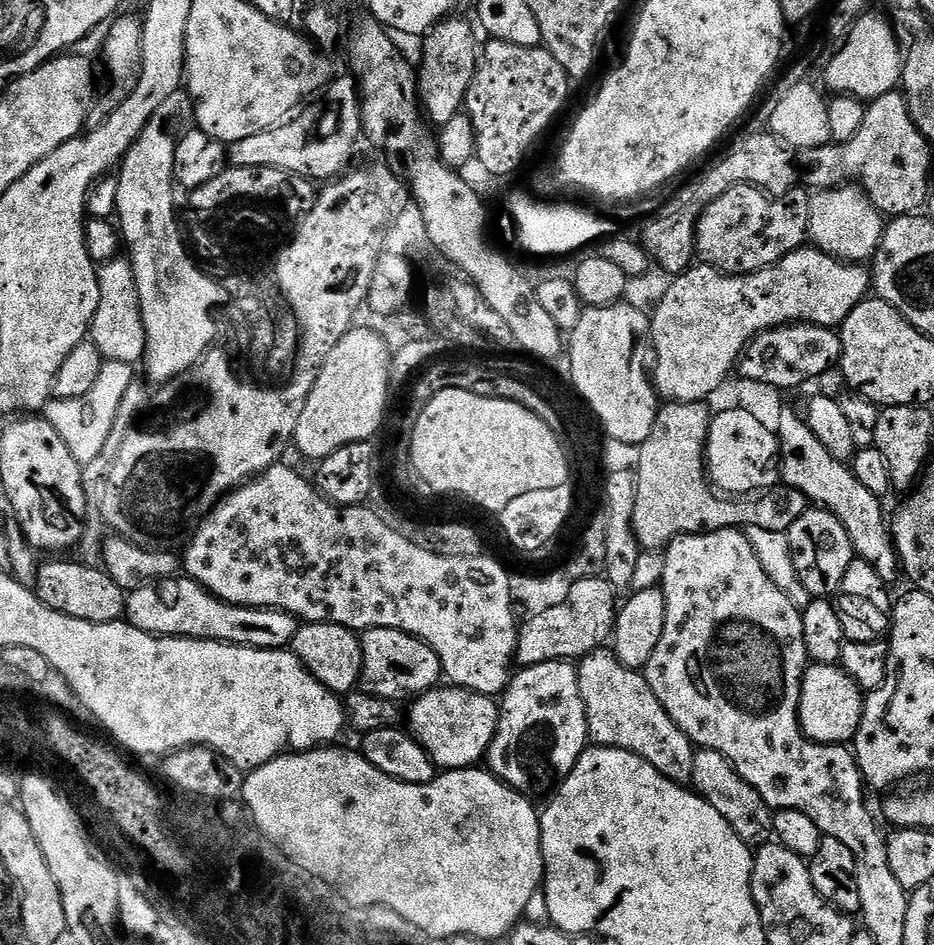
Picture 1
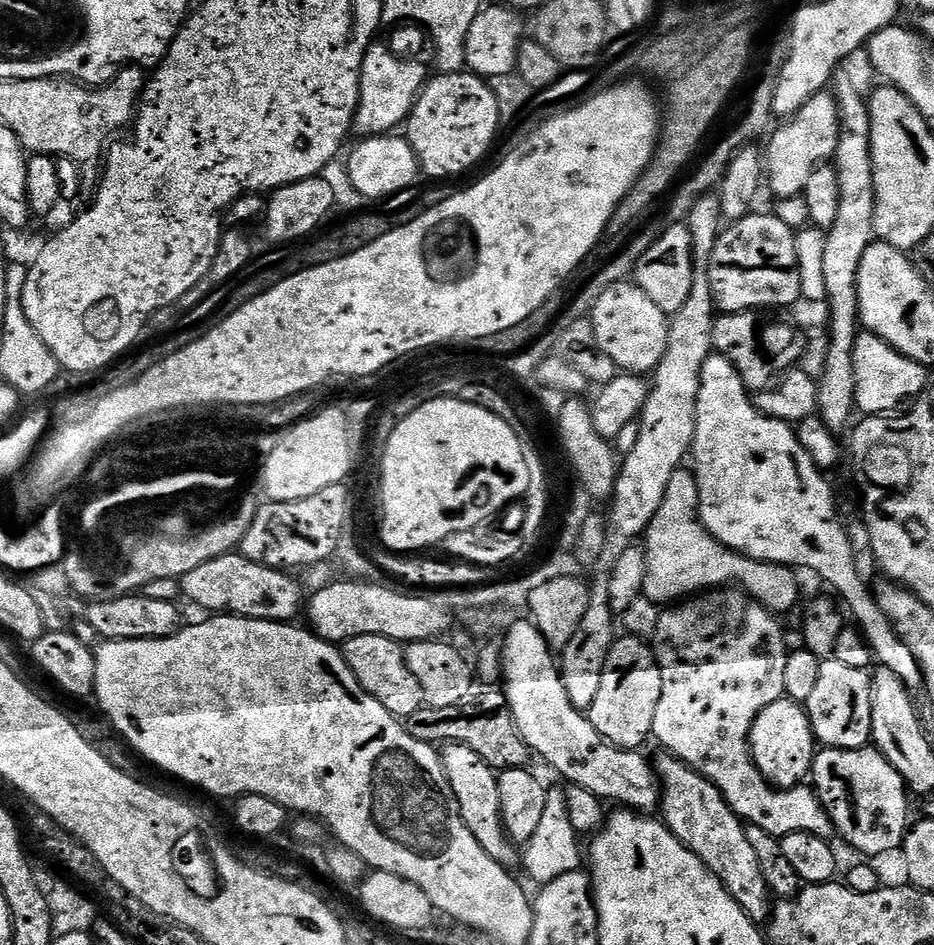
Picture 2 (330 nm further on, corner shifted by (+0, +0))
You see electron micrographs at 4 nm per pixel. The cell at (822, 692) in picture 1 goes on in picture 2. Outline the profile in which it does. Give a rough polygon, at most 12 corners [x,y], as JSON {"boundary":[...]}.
{"boundary":[[775,700],[748,739],[773,788],[809,779],[818,741],[803,703]]}

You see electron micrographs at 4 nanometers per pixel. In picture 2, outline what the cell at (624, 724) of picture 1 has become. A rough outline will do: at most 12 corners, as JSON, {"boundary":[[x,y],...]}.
{"boundary":[[677,756],[654,760],[663,823],[757,926],[770,915],[746,825]]}

